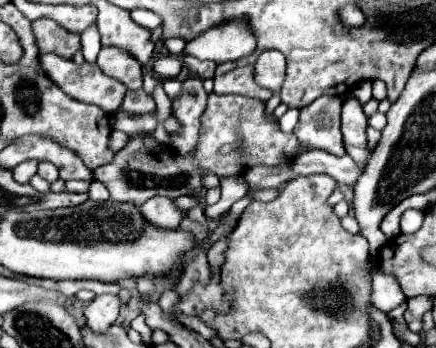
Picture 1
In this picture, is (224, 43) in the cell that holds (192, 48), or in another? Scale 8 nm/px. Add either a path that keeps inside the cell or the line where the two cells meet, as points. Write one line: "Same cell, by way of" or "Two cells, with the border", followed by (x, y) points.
Same cell, by way of (208, 47)

